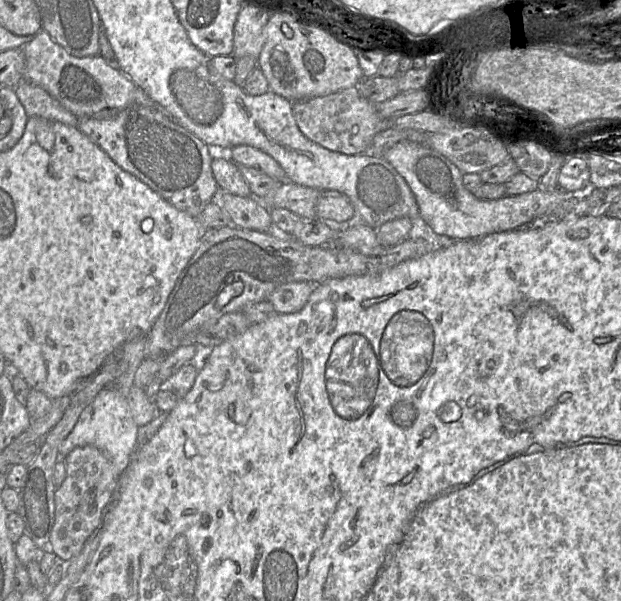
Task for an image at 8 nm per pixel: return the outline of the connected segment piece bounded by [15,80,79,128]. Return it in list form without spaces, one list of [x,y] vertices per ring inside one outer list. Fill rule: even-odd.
[[[22,80],[15,93],[29,117],[38,116],[77,127],[78,119],[43,88]]]

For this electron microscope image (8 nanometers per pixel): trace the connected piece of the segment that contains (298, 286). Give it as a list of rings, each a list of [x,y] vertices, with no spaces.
[[[290,282],[277,287],[268,297],[274,310],[280,314],[300,311],[315,288],[310,282]]]

